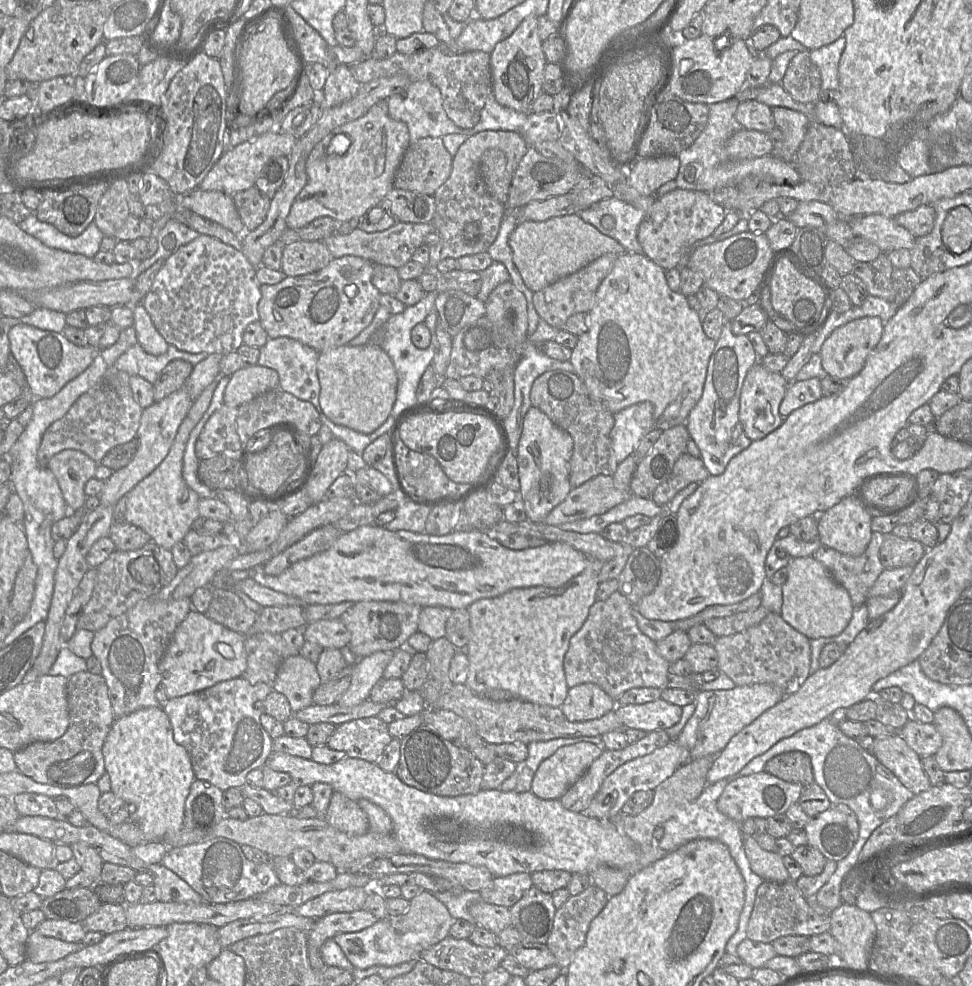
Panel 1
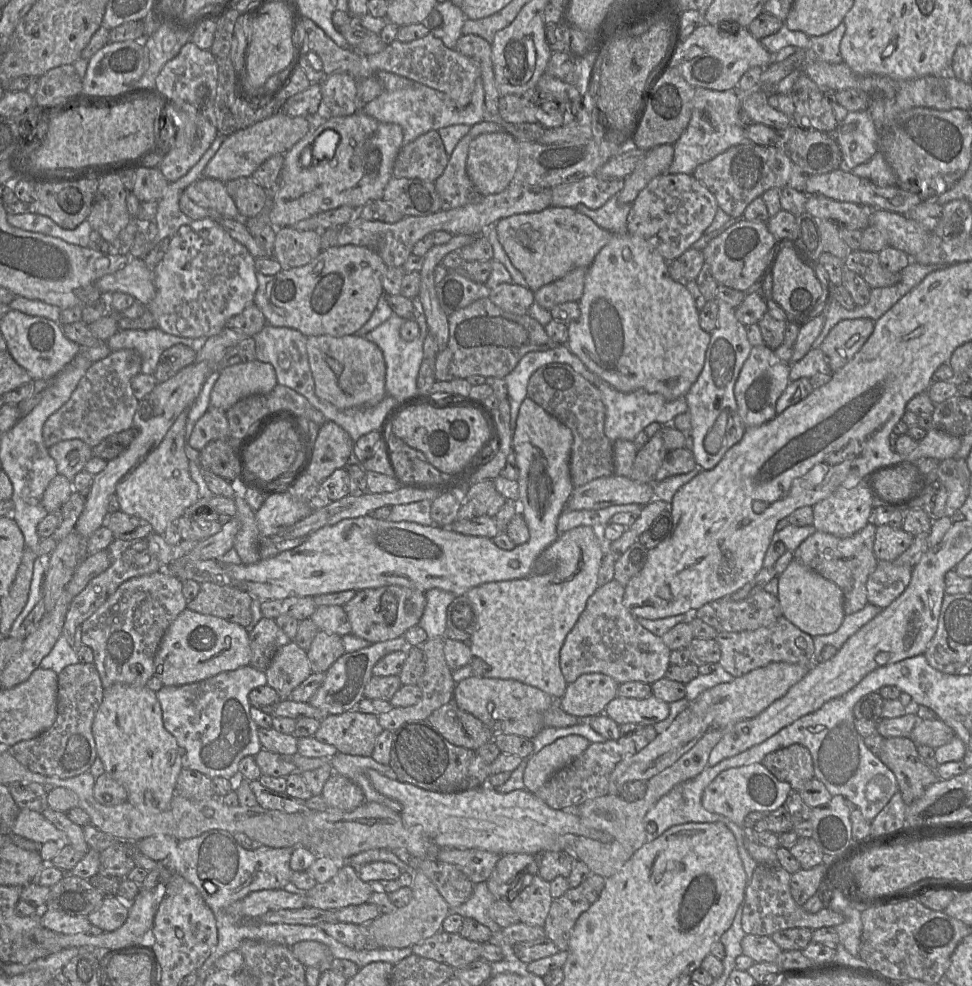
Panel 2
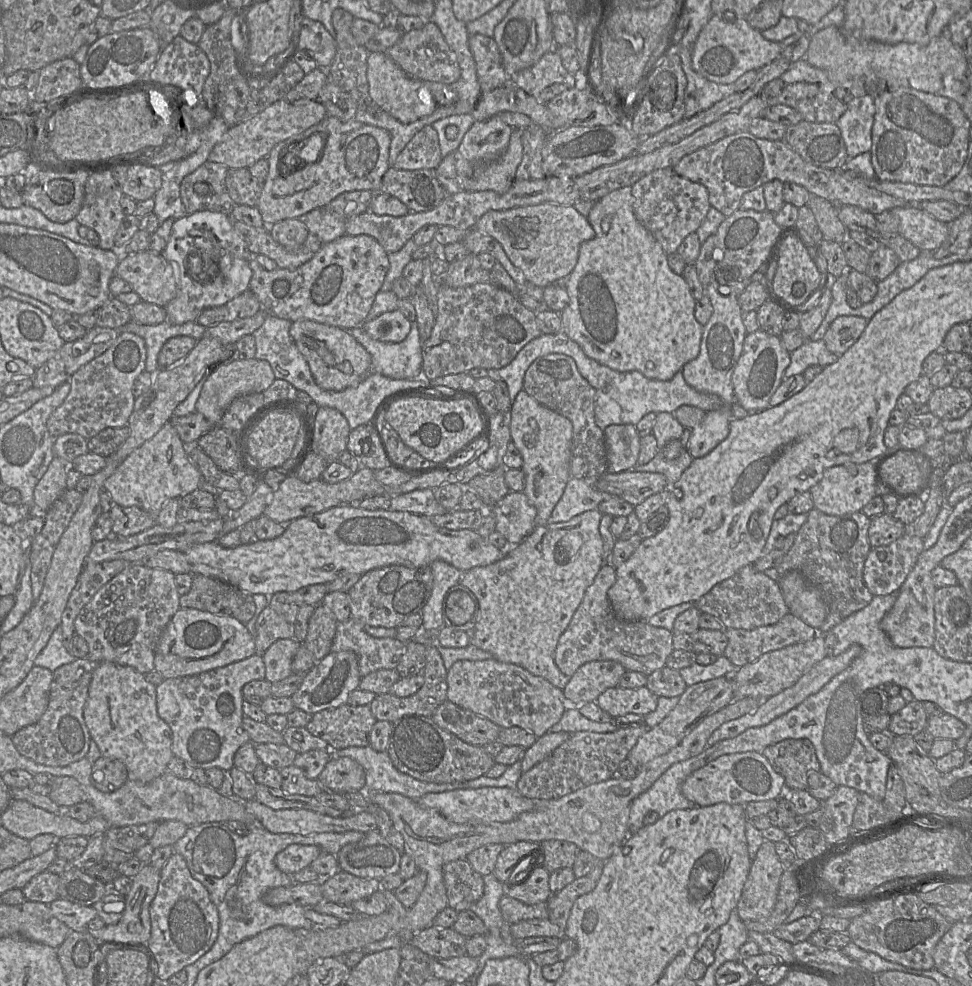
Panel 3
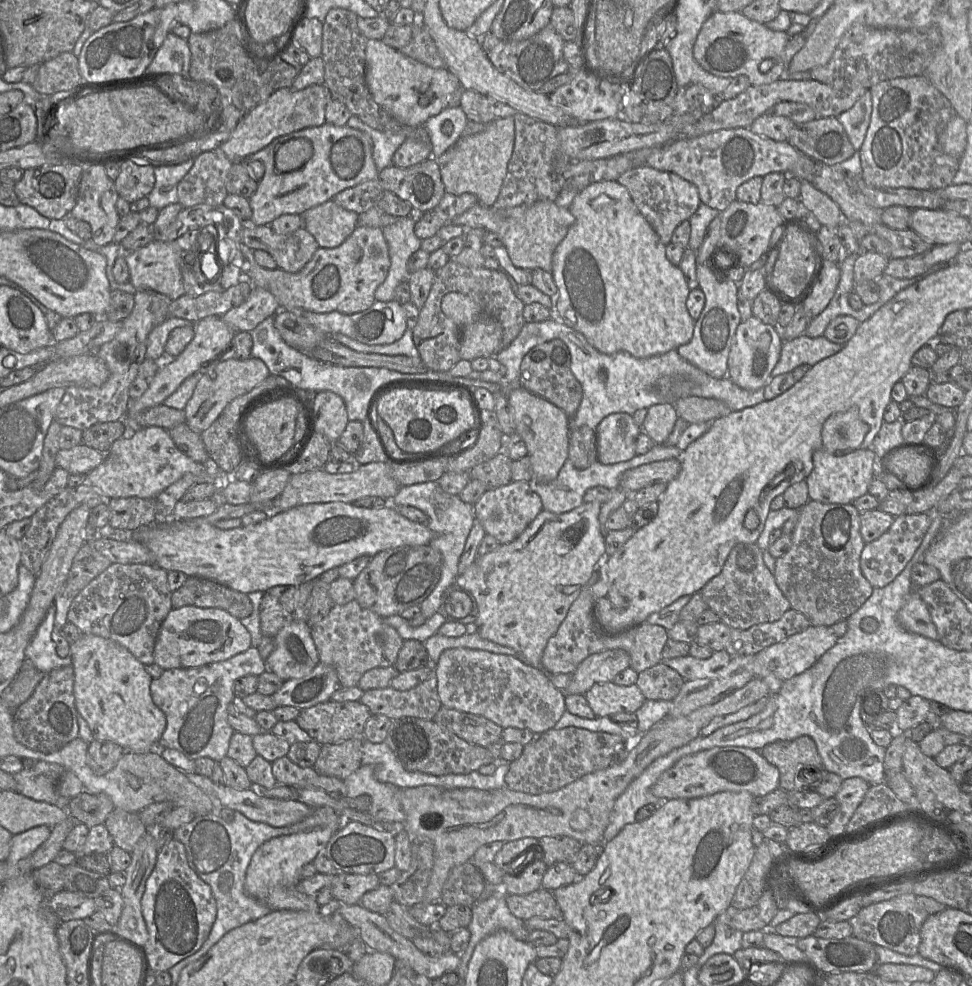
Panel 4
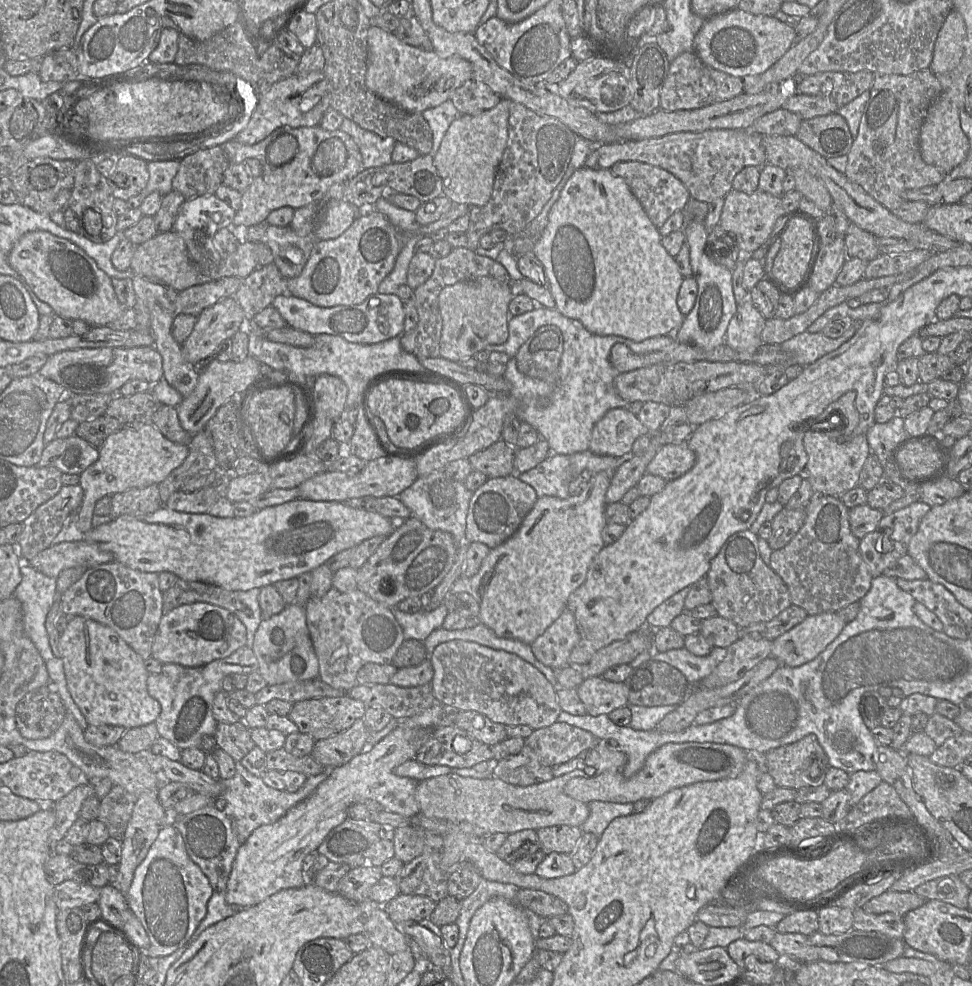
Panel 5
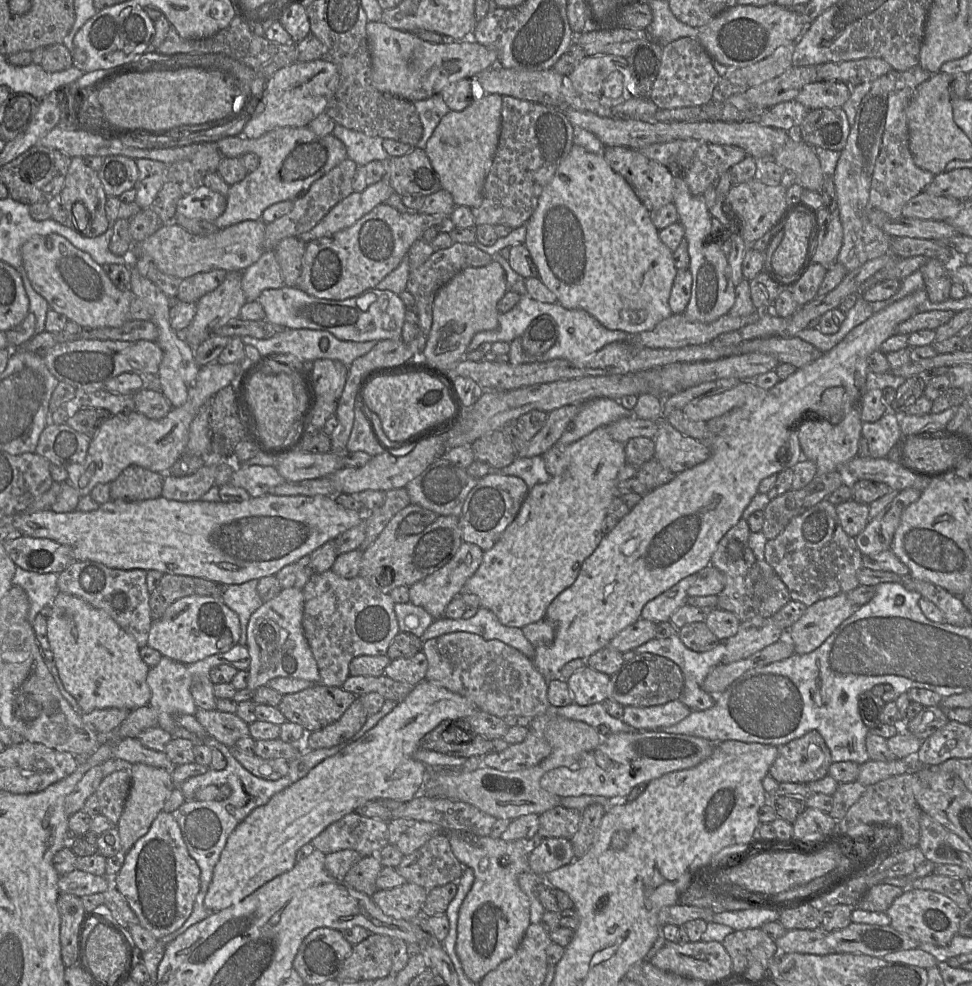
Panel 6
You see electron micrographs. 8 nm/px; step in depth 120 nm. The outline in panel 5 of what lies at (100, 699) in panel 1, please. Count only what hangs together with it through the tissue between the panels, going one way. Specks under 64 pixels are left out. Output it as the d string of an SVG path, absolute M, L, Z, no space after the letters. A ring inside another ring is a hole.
M54 683L27 693L17 704L15 710L16 726L20 734L27 739L37 740L51 736L62 724L67 709L59 694L54 690Z

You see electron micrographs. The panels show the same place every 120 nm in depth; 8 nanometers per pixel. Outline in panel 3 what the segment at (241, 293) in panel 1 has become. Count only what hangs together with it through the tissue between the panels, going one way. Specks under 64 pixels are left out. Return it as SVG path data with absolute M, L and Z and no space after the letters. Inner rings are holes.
M197 211L176 219L172 226L169 241L162 251L164 258L175 271L177 293L164 307L166 321L174 325L195 322L199 314L206 308L226 304L249 288L252 270L249 265L250 251L243 237L232 224L232 218L221 212ZM190 253L208 253L218 263L219 274L213 282L194 280L187 269Z

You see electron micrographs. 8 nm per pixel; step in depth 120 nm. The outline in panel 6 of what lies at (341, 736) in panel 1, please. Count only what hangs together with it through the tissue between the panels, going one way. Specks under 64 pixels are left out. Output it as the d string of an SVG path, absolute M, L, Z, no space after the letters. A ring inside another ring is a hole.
M315 684L283 695L277 708L289 722L301 725L310 733L337 721L356 698L341 687Z

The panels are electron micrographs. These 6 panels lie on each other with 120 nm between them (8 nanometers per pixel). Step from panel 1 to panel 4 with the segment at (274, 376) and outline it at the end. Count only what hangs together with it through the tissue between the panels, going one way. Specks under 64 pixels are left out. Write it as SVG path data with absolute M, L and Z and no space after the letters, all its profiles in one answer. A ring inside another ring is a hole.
M258 358L247 360L229 359L207 364L207 371L202 375L192 397L184 408L186 424L192 430L201 433L211 426L223 413L226 406L239 396L242 396L262 383L270 376L266 364Z

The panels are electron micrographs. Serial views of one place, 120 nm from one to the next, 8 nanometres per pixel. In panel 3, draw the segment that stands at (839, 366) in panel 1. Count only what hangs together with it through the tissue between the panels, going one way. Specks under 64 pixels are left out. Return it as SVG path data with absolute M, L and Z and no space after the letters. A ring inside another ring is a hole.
M858 316L837 317L823 338L827 349L842 356L862 335L869 320Z

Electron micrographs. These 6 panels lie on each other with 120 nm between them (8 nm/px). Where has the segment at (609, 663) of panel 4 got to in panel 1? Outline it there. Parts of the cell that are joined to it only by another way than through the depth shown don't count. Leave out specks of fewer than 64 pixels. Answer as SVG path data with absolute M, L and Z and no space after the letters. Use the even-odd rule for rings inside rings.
M583 683L569 688L560 708L569 721L582 722L601 718L616 706L616 701L600 686Z

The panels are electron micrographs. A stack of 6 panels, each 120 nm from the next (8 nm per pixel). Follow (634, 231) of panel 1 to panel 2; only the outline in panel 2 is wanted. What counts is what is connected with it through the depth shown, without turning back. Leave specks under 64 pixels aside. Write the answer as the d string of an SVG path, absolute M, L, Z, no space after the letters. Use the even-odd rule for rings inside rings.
M613 196L599 209L591 210L583 204L577 205L574 209L589 217L600 228L613 234L624 235L628 233L627 218L631 206L621 204L616 196Z

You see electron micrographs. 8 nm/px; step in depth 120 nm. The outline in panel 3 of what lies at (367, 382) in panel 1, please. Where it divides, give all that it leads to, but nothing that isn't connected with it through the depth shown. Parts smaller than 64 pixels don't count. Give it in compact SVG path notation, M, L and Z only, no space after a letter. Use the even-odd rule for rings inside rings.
M302 319L291 323L290 335L307 361L314 381L324 390L342 391L373 372L370 354L347 330Z

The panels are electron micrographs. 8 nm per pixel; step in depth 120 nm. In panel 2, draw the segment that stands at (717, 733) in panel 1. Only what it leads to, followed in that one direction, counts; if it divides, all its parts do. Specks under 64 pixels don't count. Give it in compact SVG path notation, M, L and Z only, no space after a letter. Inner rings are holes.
M772 662L736 677L730 682L718 684L701 693L692 703L692 711L709 725L723 731L730 730L736 723L753 718L781 698L816 665L801 665L787 662Z

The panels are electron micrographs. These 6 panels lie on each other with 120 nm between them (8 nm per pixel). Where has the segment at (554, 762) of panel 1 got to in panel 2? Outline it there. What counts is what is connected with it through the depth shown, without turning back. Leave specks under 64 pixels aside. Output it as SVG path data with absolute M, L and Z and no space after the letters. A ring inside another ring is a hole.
M571 734L534 752L527 759L523 775L525 789L535 793L554 773L582 754L590 743L581 735Z

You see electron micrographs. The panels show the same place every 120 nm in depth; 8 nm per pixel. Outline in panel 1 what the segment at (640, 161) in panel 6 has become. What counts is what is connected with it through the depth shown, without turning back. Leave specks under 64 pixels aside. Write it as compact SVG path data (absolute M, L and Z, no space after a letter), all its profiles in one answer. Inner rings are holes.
M675 189L656 196L655 202L638 228L643 253L665 271L678 268L690 247L714 234L726 216L726 209L714 202L708 192Z

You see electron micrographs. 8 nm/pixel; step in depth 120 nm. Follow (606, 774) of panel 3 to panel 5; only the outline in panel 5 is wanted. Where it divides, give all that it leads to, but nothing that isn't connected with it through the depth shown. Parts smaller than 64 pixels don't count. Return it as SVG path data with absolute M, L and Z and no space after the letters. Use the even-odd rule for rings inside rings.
M556 721L550 726L533 730L525 739L522 750L516 755L508 755L492 765L493 776L516 786L530 786L555 777L560 777L577 768L584 770L585 757L589 750L600 742L591 732Z

